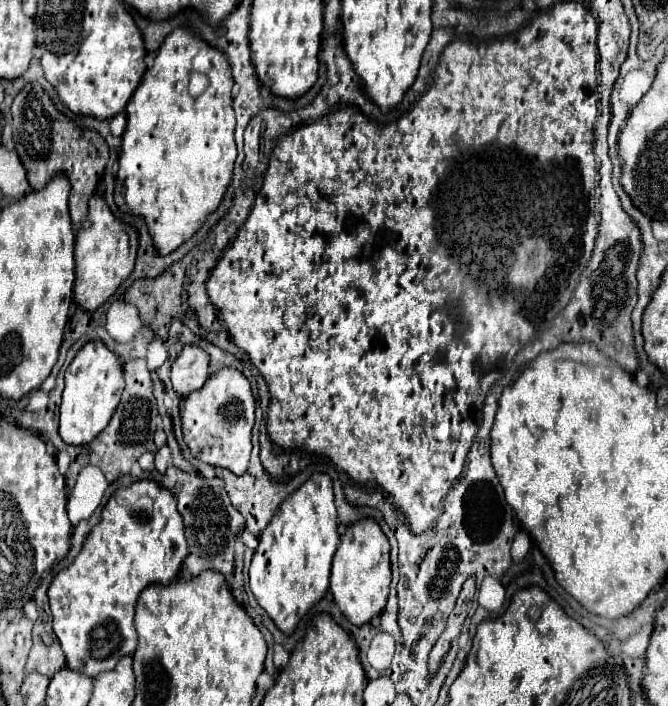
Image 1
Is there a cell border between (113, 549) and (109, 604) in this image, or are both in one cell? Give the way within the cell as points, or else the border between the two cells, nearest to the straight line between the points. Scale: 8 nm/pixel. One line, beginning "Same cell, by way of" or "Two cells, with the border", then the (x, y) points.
Same cell, by way of (122, 567), (107, 582), (101, 591)

